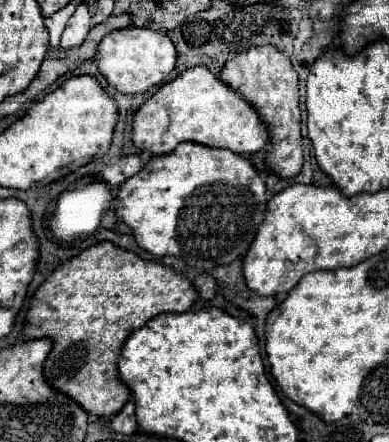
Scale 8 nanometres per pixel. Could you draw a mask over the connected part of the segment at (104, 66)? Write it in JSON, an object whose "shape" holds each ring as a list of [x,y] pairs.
{"shape":[[[126,27],[114,33],[108,33],[96,49],[98,71],[106,81],[120,93],[146,93],[152,85],[158,85],[174,71],[176,49],[166,33],[152,29]]]}

